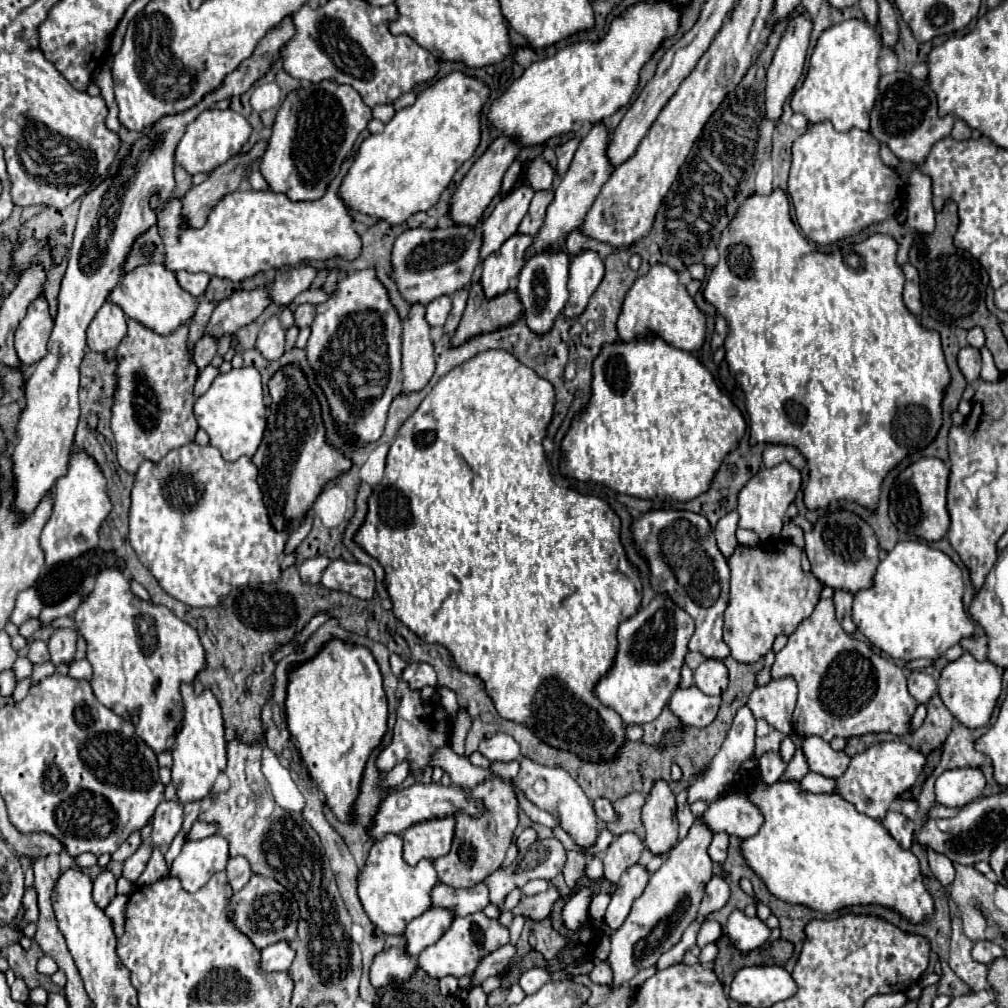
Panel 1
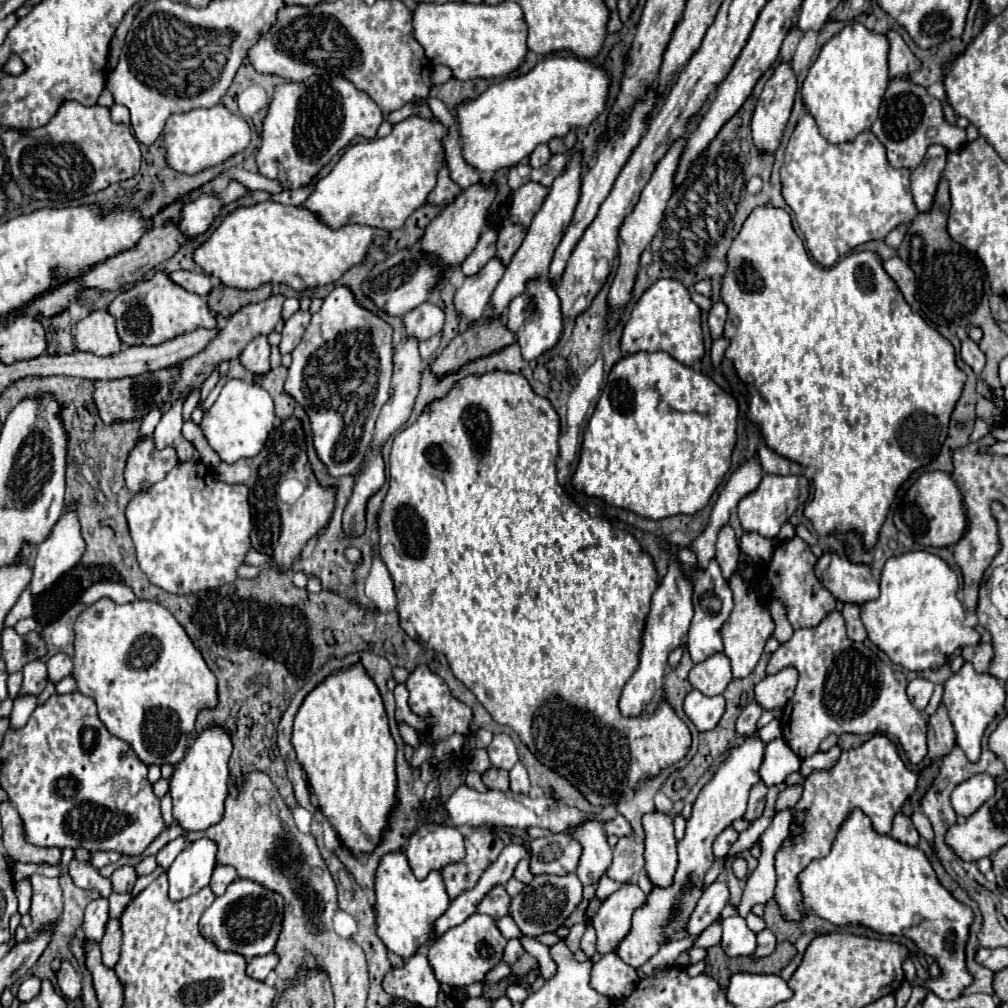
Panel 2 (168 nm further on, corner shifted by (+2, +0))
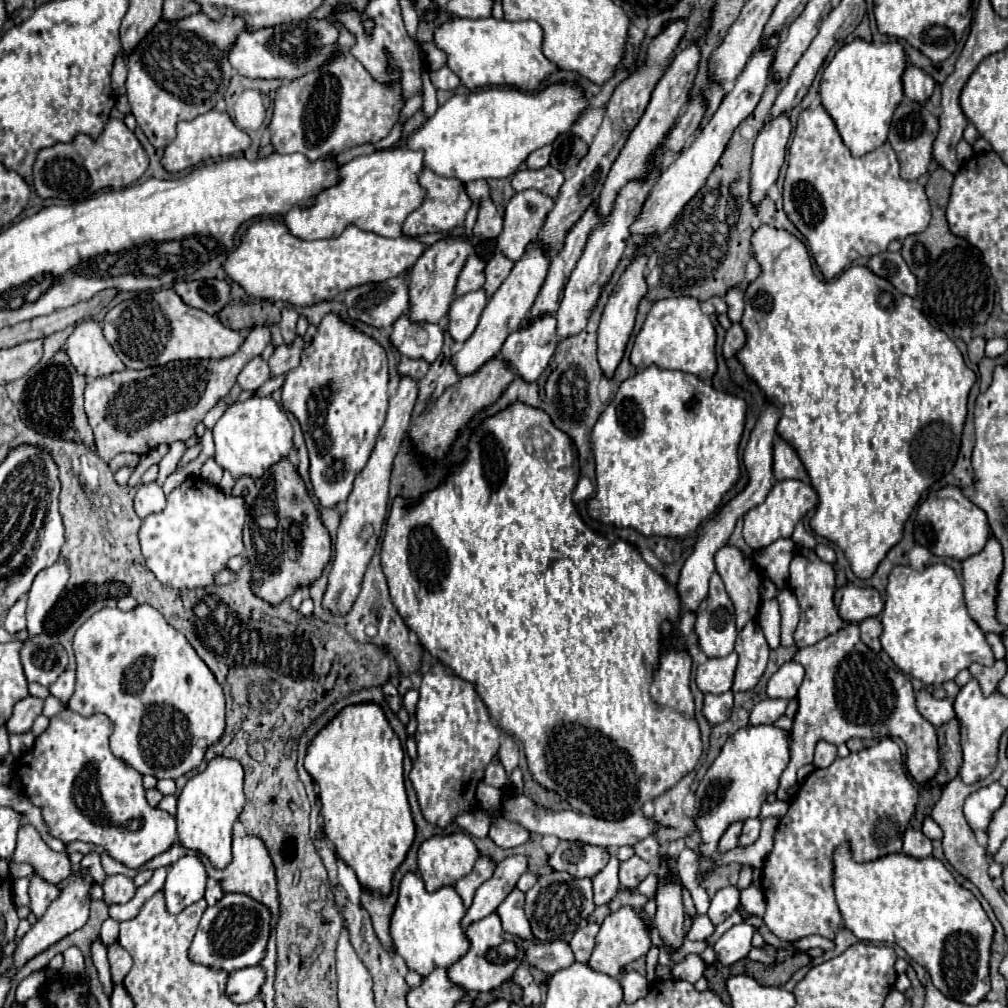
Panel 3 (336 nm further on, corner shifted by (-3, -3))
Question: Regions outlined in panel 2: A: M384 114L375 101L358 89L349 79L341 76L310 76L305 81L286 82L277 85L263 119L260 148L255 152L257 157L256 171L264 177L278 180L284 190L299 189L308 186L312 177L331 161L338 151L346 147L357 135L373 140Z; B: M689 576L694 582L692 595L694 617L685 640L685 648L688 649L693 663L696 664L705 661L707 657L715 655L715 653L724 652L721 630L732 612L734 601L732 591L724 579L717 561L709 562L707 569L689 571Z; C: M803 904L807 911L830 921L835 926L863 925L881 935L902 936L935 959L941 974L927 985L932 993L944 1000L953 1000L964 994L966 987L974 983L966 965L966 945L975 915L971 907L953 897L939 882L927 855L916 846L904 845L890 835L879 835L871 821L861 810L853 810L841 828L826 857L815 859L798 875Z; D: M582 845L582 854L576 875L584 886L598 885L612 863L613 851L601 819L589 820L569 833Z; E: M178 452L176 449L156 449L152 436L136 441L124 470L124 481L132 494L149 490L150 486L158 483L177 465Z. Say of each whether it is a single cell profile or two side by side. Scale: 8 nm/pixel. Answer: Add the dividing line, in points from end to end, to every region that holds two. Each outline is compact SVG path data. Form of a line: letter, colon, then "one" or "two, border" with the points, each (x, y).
A: one
B: one
C: one
D: one
E: one

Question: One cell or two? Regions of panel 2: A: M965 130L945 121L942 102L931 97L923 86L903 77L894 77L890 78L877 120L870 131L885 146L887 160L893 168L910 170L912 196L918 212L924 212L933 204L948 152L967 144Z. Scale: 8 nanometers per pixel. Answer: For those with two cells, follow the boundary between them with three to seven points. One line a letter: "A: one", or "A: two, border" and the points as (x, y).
A: two, border (948, 151), (938, 143), (931, 144), (926, 149), (922, 160), (915, 168), (910, 170)

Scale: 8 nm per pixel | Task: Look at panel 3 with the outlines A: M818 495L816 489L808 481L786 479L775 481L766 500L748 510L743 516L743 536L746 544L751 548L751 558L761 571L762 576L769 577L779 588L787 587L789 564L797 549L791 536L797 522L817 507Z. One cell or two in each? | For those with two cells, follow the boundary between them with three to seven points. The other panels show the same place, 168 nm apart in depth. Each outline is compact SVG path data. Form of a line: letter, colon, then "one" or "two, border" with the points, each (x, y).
A: two, border (790, 539), (775, 539), (754, 552)

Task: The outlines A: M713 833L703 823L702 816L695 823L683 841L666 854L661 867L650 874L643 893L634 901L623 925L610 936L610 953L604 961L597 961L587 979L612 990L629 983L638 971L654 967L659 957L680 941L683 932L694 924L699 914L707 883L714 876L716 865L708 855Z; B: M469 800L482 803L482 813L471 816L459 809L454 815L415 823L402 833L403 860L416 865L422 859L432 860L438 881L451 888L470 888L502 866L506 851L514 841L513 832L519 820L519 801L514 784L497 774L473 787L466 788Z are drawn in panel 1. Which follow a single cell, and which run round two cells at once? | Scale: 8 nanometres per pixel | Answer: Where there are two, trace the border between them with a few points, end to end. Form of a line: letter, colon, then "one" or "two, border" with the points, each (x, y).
A: two, border (604, 961), (609, 965), (612, 972), (610, 986)
B: two, border (454, 815), (450, 848), (443, 856), (432, 860)

